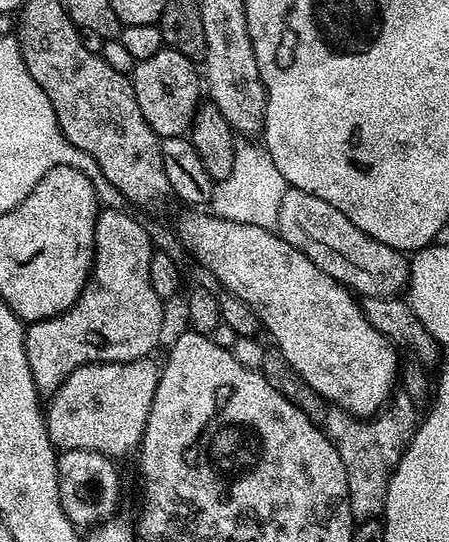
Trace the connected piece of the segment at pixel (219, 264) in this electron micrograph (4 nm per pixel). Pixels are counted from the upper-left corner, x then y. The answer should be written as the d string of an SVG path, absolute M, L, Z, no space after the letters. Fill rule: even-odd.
M210 212L187 213L191 214L181 215L179 228L177 227L178 238L183 242L187 253L195 262L197 260L205 269L211 270L212 276L223 285L222 289L226 293L237 295L241 300L245 300L245 304L249 304L249 308L253 308L253 312L259 317L262 329L271 333L271 338L275 341L272 343L282 352L285 360L289 360L289 364L293 364L293 368L297 368L297 372L305 380L305 384L309 384L309 388L313 388L313 392L317 392L332 407L348 410L349 413L357 415L358 418L369 418L373 414L378 414L387 405L396 389L397 375L401 370L401 358L395 355L397 353L395 343L390 342L385 336L381 336L381 332L377 332L377 328L373 328L373 324L369 324L369 320L365 320L365 312L360 299L347 287L341 285L337 280L333 280L333 276L329 276L321 268L317 268L317 264L313 264L313 260L309 260L309 256L305 256L305 252L293 248L293 244L286 242L275 230L266 230L257 224L237 224L233 220L217 218Z

